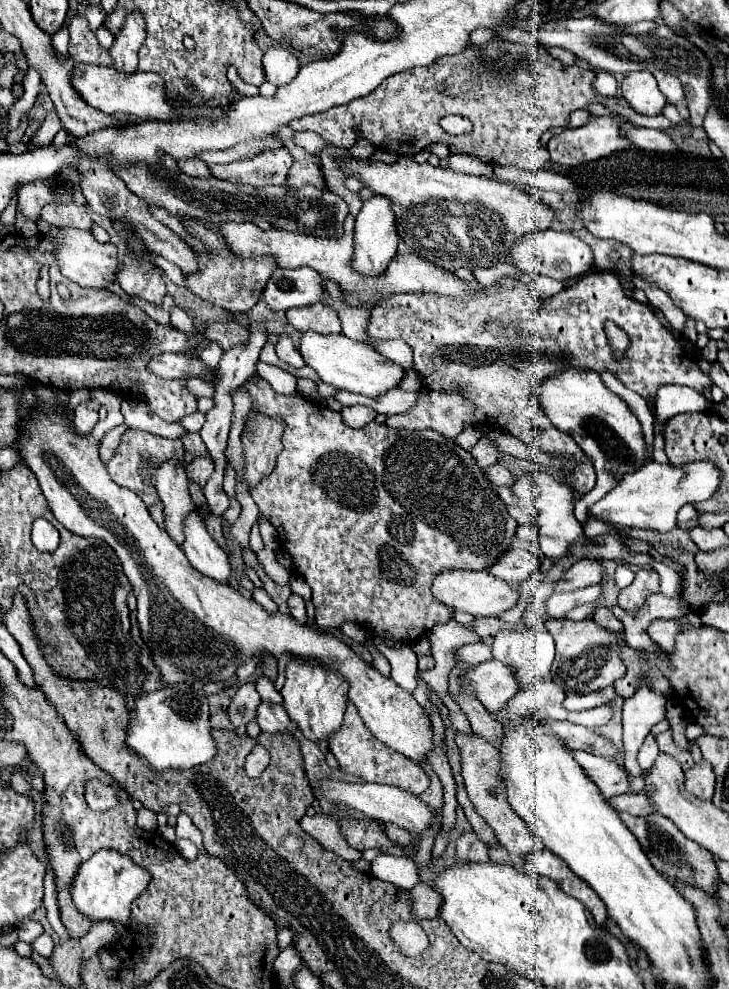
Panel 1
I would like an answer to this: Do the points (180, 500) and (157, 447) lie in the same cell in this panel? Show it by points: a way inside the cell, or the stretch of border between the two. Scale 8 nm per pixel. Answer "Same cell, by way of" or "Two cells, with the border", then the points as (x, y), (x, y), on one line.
Two cells, with the border (154, 476), (156, 474), (157, 468), (159, 468), (160, 463), (164, 461), (164, 459), (174, 458), (176, 461), (182, 463)

